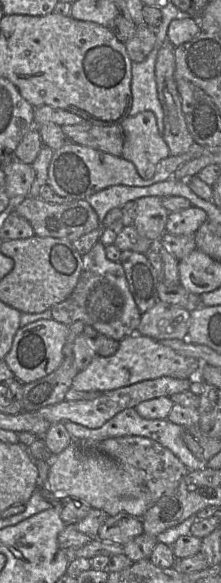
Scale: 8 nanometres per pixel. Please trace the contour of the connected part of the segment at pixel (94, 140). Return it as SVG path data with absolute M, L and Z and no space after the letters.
M82 123L61 126L67 139L77 145L87 146L116 157L122 155L124 134L119 124L98 125Z

